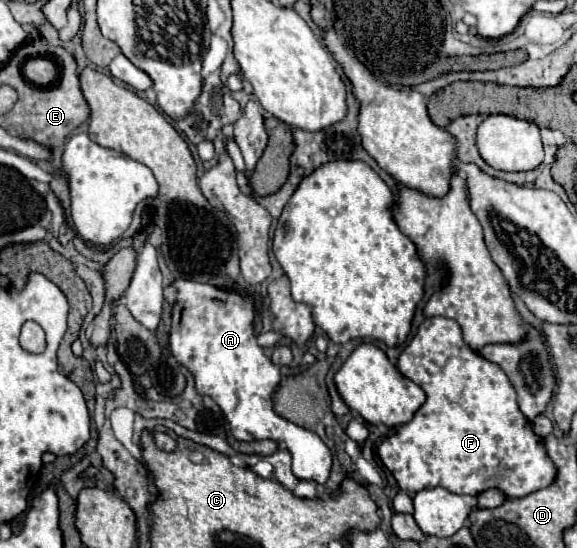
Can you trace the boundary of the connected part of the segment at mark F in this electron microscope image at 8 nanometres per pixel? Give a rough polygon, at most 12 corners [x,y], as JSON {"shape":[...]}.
{"shape":[[427,318],[397,370],[425,404],[377,450],[403,492],[523,498],[543,438],[461,326]]}

